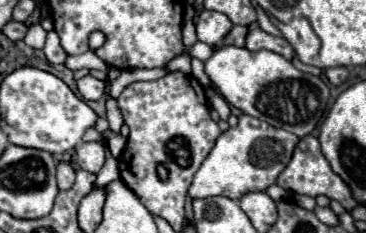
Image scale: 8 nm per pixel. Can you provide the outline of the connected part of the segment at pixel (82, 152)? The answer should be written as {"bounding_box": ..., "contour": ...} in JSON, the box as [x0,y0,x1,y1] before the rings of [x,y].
{"bounding_box":[76,143,106,173],"contour":[[[80,143],[76,147],[76,165],[84,171],[98,173],[106,161],[106,151],[100,143]]]}

